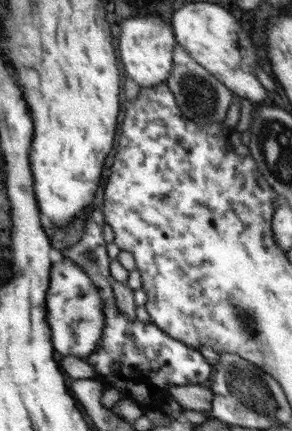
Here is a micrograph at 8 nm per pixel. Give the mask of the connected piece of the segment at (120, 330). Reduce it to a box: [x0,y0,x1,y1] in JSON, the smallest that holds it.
[60,208,211,410]

